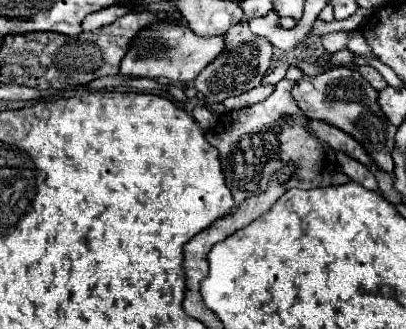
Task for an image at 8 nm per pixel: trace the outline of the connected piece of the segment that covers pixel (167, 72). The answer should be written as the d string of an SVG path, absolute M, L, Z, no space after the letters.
M155 20L153 26L145 26L131 40L131 46L121 62L121 74L141 78L167 78L171 82L191 84L203 68L207 68L223 52L223 36L199 38L189 26L175 20Z

